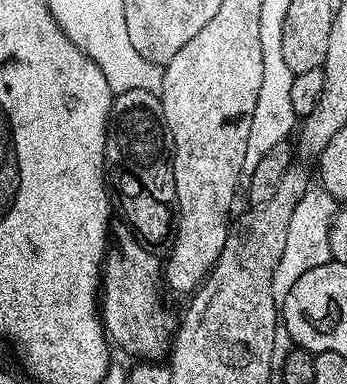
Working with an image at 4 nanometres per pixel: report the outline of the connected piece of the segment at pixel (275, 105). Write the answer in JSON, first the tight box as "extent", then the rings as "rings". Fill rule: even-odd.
{"extent":[243,31,298,175],"rings":[[[259,31],[259,41],[262,48],[262,89],[259,90],[258,102],[249,119],[250,137],[247,138],[246,156],[243,161],[243,171],[246,175],[254,172],[255,166],[262,161],[266,153],[270,153],[276,145],[285,142],[291,131],[293,134],[298,123],[298,116],[291,106],[294,73],[283,56],[282,31]]]}

